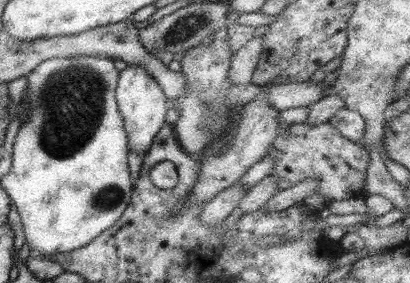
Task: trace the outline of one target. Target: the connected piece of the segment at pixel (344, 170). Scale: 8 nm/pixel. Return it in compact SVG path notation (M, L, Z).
M328 123L310 127L304 124L293 124L288 126L286 131L281 129L276 131L276 138L270 142L270 148L268 148L264 157L270 157L274 160L275 165L271 167L269 175L277 179L277 191L293 186L303 179L312 178L319 183L318 187L315 187L315 193L320 193L320 195L324 195L334 202L361 196L365 185L365 173L369 164L367 149L360 146L360 143L345 139L339 134L339 131L334 130L334 127L330 127Z

